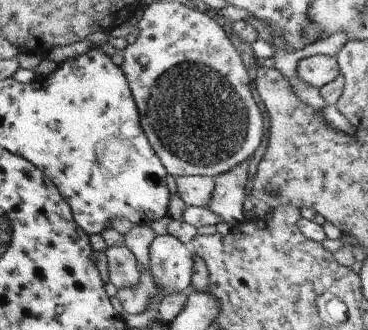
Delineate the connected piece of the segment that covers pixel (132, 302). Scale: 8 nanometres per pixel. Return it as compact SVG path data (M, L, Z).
M142 271L138 274L136 287L122 287L122 289L116 290L115 304L126 313L142 313L146 309L148 301L158 292L150 272Z

